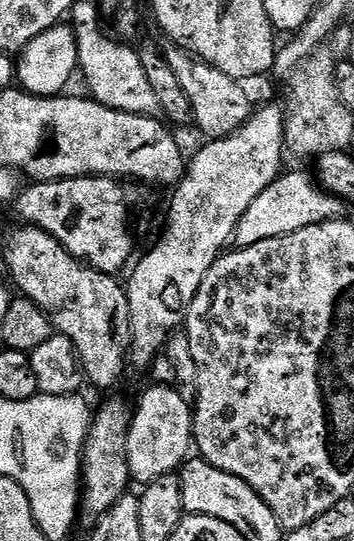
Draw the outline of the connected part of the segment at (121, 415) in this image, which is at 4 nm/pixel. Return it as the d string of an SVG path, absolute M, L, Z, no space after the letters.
M111 399L100 411L94 412L87 440L83 443L83 465L81 468L81 507L92 517L98 517L117 505L122 495L128 494L132 486L127 452L127 434L131 428L132 408L119 399Z

